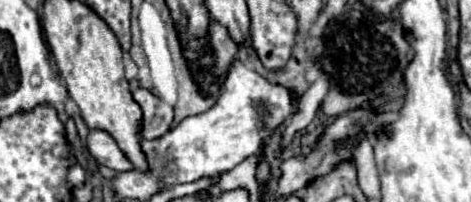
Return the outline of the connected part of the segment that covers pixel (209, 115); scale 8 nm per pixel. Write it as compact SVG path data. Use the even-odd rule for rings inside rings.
M233 59L221 87L221 95L209 111L185 117L177 127L169 129L159 139L141 139L149 175L165 185L177 185L231 171L243 159L255 155L271 137L273 129L293 115L293 99L295 95L289 89L269 83L259 73L249 69L241 59ZM255 111L259 117L255 117Z

